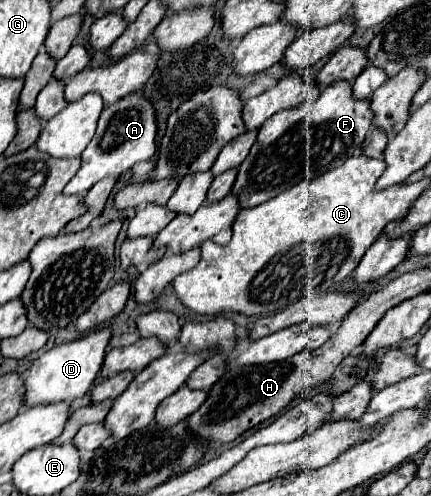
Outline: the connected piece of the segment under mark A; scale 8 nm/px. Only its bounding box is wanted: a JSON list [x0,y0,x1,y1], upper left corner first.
[63,92,157,194]

